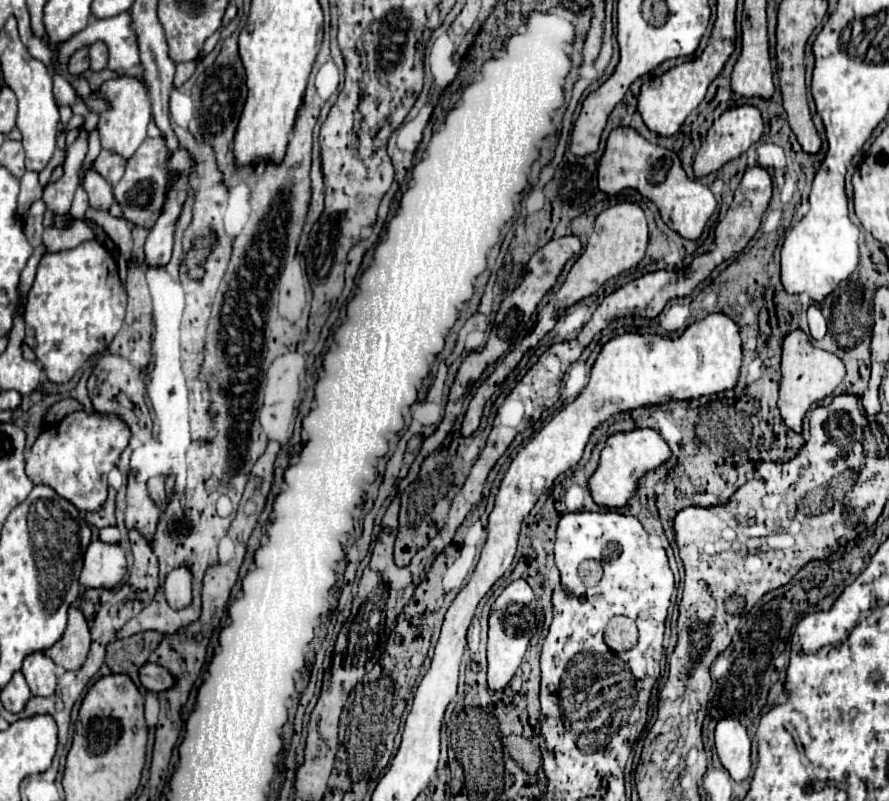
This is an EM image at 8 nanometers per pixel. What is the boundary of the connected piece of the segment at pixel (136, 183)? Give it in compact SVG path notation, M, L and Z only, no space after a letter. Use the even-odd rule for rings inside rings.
M157 137L157 139L145 139L143 145L137 149L137 153L127 161L127 169L125 175L121 177L121 181L113 187L115 199L121 205L123 217L127 221L131 221L133 225L151 229L161 213L163 201L165 201L165 191L167 191L167 183L169 183L169 171L175 171L179 175L183 175L185 167L191 165L191 157L187 151L179 149L173 157L167 157L167 147L165 147L165 139Z

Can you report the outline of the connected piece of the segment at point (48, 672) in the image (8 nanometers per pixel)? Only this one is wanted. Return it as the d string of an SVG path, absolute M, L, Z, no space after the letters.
M31 653L23 661L23 675L33 695L51 695L57 685L57 665L45 653Z

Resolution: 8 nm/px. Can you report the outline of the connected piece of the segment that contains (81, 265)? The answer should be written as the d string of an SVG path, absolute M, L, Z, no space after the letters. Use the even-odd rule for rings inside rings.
M97 239L71 251L43 255L25 305L25 343L43 363L51 383L67 383L89 357L113 341L123 325L125 307L127 291L119 279L117 263Z

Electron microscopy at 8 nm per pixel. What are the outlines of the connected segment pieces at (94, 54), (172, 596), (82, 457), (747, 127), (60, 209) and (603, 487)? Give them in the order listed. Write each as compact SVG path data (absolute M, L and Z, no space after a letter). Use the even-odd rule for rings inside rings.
M97 41L89 47L89 59L91 59L91 69L101 71L107 67L107 45L103 41Z
M175 569L165 581L165 597L173 609L187 607L191 603L191 573L189 569Z
M83 411L69 413L67 417L63 417L63 421L59 425L51 425L51 427L43 429L39 433L39 437L35 439L31 453L27 455L27 477L33 483L49 485L59 497L71 501L79 511L97 511L97 509L101 509L101 505L105 503L105 497L107 497L107 473L115 467L129 437L131 437L131 433L129 433L127 425L113 415L111 417L103 417L97 413L85 415Z
M741 105L741 107L733 107L727 109L707 131L705 143L699 147L693 169L695 169L695 177L705 177L717 169L721 169L727 161L737 159L741 153L745 153L755 141L759 141L759 137L763 135L763 119L761 113L755 105Z
M79 127L79 137L67 151L67 159L63 163L63 177L43 189L43 201L49 211L63 215L69 213L75 189L79 185L79 169L87 155L87 131Z
M633 429L633 431L621 431L607 437L605 447L601 451L599 467L589 479L589 493L593 501L599 507L623 507L631 493L637 489L637 481L647 471L659 467L669 457L669 447L663 441L663 437L653 429Z

